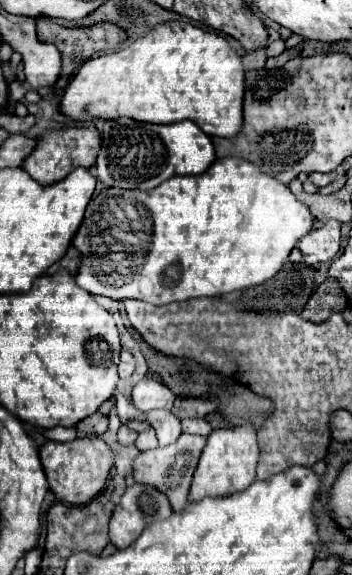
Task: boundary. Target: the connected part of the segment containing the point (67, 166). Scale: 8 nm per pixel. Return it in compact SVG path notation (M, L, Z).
M85 125L85 127L73 127L73 129L55 129L49 131L47 135L43 135L37 141L37 147L33 149L33 153L25 159L23 169L41 185L51 185L57 183L61 179L67 177L67 173L71 173L77 167L93 167L97 153L101 149L101 135L93 125Z

